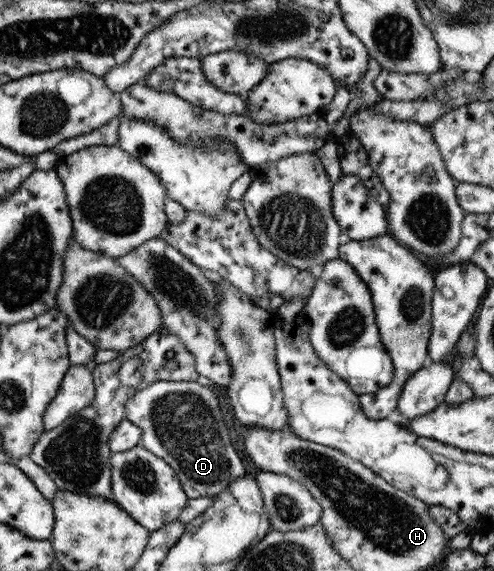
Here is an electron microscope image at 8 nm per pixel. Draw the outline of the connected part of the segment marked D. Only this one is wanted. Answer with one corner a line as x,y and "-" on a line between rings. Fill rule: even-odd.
154,380
125,400
124,414
140,428
141,447
172,468
187,498
213,497
236,478
245,476
244,466
230,445
218,401
200,383

